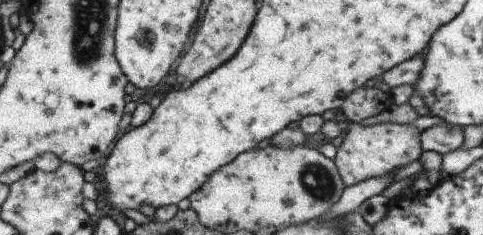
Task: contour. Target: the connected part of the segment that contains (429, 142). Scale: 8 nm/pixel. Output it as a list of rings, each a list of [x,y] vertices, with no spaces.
[[[437,120],[431,127],[422,129],[419,140],[423,151],[434,151],[444,156],[460,148],[463,132],[458,125]]]

